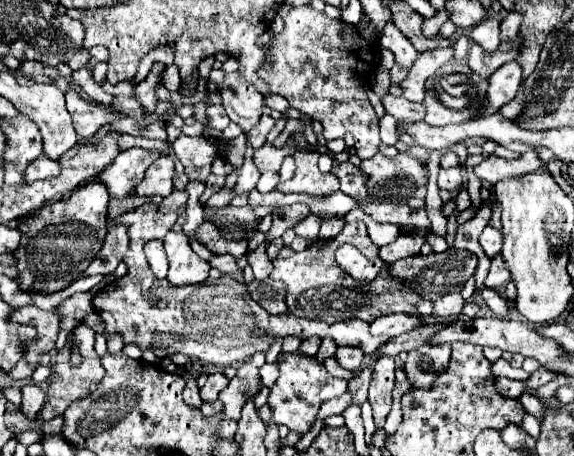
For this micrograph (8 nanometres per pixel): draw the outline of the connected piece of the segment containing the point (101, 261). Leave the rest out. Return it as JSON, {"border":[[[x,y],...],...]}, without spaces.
{"border":[[[109,226],[107,238],[103,248],[97,252],[95,260],[83,272],[81,276],[95,276],[95,274],[109,274],[117,268],[117,264],[123,260],[125,252],[129,250],[129,236],[123,226]]]}

